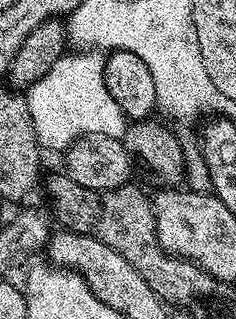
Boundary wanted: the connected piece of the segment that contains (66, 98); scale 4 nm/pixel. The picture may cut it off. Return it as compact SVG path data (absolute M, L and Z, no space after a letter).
M79 49L74 53L64 53L53 65L53 69L49 69L45 77L41 77L41 81L26 88L29 113L33 117L33 125L39 142L44 148L52 147L53 150L63 153L82 135L104 135L114 139L123 139L126 136L129 120L117 105L117 101L109 97L109 89L105 89L104 62L104 56L98 50Z

